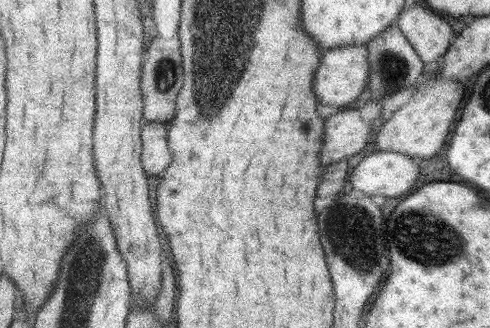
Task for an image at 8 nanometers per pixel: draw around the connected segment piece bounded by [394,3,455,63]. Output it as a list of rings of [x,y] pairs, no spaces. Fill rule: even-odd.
[[[416,3],[402,9],[394,24],[424,63],[444,55],[455,38],[451,26],[442,15]]]

